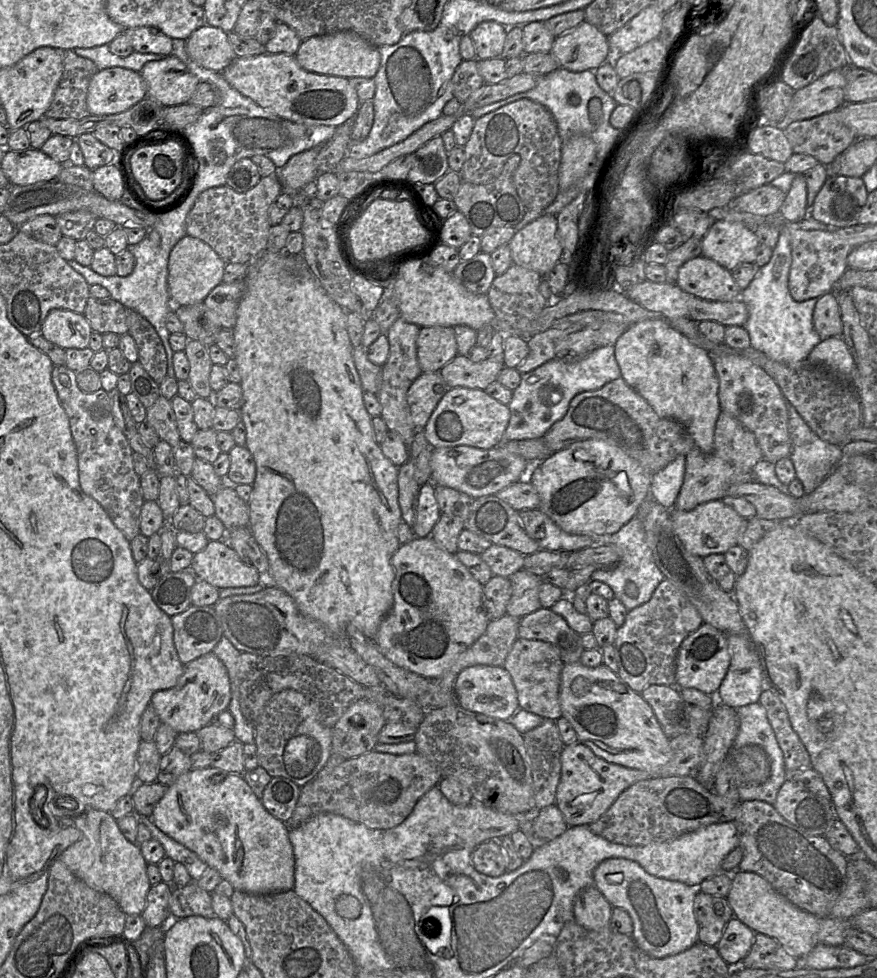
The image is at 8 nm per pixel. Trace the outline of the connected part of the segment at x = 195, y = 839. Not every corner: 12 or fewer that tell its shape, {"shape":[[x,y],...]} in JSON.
{"shape":[[191,769],[151,820],[235,890],[293,890],[287,823],[240,773]]}

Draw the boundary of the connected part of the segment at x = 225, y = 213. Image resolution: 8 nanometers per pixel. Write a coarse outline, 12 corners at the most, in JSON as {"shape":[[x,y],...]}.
{"shape":[[277,174],[236,192],[199,194],[186,234],[225,263],[248,265],[266,250]]}

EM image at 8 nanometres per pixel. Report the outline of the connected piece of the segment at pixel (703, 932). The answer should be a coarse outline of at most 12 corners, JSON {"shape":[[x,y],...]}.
{"shape":[[698,891],[698,941],[716,947],[734,917],[727,899]]}

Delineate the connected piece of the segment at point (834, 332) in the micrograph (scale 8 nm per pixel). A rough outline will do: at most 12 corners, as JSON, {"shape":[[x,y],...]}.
{"shape":[[835,292],[818,298],[813,325],[821,339],[842,337]]}

